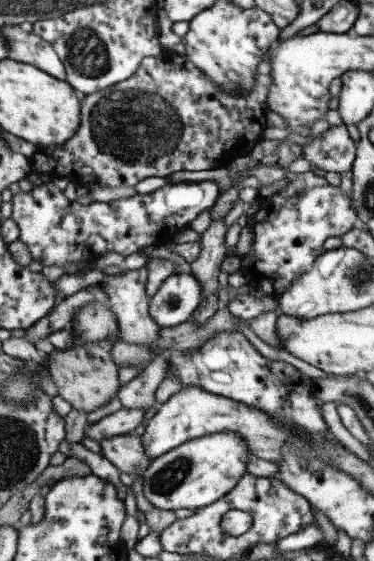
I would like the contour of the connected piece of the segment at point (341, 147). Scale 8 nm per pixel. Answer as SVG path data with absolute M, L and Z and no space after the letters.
M329 125L328 129L301 145L303 158L325 172L345 173L355 159L356 144L345 125Z

